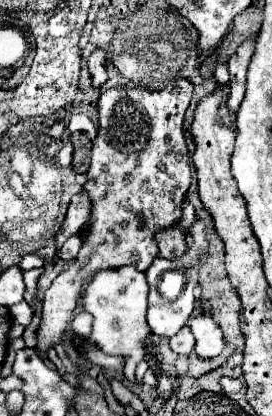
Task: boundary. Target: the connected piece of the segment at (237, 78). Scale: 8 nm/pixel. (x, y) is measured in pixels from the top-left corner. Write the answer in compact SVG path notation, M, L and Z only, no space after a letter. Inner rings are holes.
M248 37L244 43L240 43L238 51L228 59L228 71L230 71L230 95L228 103L232 111L236 111L244 99L244 87L246 87L246 71L250 57L254 55L254 43L256 37Z

